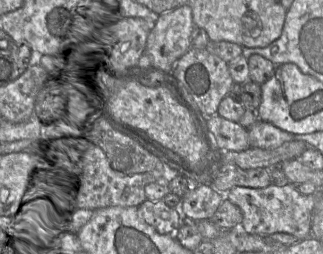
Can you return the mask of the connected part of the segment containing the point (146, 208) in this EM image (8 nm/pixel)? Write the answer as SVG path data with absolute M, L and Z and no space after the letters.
M146 199L138 210L143 220L162 235L174 235L183 223L180 210L169 207L163 200Z

